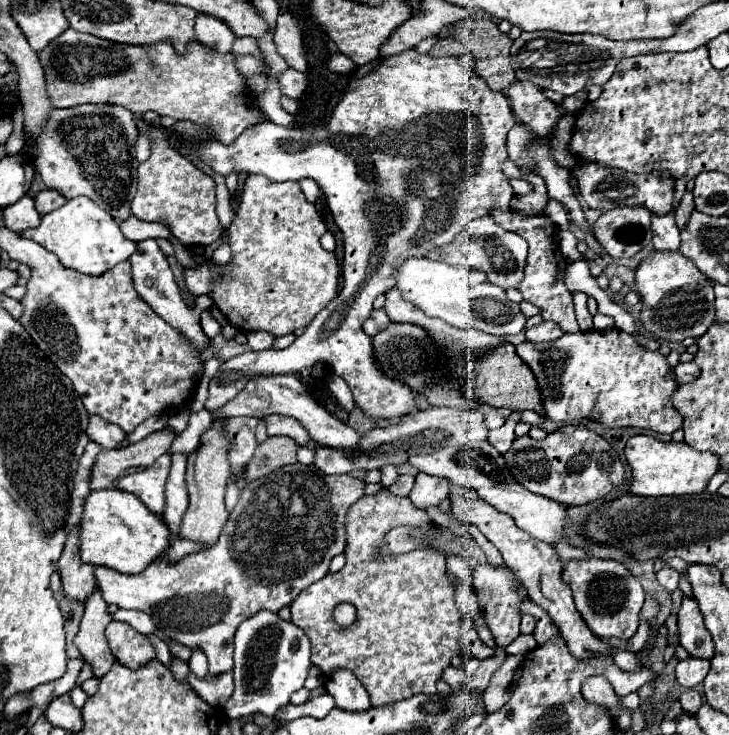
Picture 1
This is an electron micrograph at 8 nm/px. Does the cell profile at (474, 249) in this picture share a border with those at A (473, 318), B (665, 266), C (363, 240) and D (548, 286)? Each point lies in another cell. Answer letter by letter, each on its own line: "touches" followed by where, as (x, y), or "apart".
A: touches (487, 277)
B: apart
C: touches (469, 223)
D: touches (518, 236)

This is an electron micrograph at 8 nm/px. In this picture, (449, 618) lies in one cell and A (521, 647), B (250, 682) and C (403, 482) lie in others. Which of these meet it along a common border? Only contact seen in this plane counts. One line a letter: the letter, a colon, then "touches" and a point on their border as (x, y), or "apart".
A: apart
B: touches (306, 636)
C: touches (396, 495)

